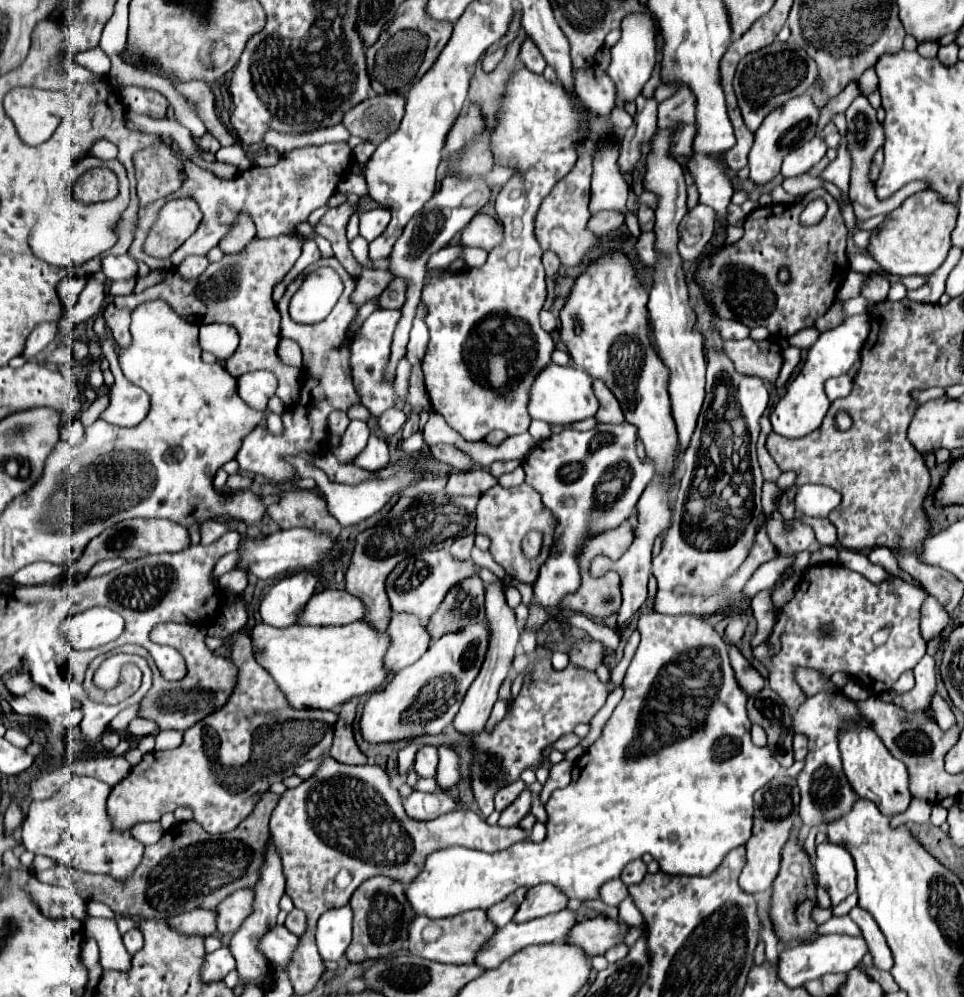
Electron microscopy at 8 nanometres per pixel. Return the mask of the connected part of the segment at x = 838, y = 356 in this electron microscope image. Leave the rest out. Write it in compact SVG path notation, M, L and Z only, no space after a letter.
M868 313L854 315L844 322L846 322L846 325L852 325L852 329L842 331L846 325L840 325L840 327L828 329L828 331L822 331L820 337L816 339L816 343L808 349L806 363L804 363L800 375L788 385L786 395L778 401L778 405L774 407L774 411L770 415L770 423L772 423L774 433L794 439L794 437L804 437L810 431L820 427L820 423L822 423L822 419L824 419L824 415L830 407L830 401L824 393L824 381L830 379L830 377L846 375L850 371L850 367L858 361L860 349L862 349L862 345L867 339L866 337L868 337L867 323L870 330L870 316Z

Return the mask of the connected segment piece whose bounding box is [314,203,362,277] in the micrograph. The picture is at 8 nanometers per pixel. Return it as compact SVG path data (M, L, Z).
M344 203L336 209L328 209L324 213L324 217L320 219L320 223L314 227L314 233L322 235L324 239L328 239L332 243L334 257L344 265L344 269L352 277L360 277L362 265L354 259L354 255L348 247L348 239L346 239L346 223L354 211L356 211L356 207L350 203Z

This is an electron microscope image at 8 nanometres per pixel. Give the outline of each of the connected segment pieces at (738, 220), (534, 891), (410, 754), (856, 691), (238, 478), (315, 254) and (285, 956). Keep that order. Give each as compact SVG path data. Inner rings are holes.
M730 203L728 205L728 215L726 215L726 221L730 223L730 225L744 225L744 211L738 207L738 205L734 205L734 203Z
M538 885L530 887L522 905L514 913L514 923L526 923L556 911L562 911L568 903L568 897L558 891L554 885Z
M410 741L398 753L398 773L408 773L413 766L418 746L414 741Z
M848 681L842 691L844 691L846 697L850 697L854 701L866 701L870 697L870 693L860 683L856 683L856 681Z
M230 475L228 477L228 481L226 481L226 487L230 489L230 491L246 491L248 487L252 485L252 479L248 479L248 477L242 477L242 475Z
M306 241L304 247L302 247L300 261L297 262L300 265L296 265L296 267L290 271L290 275L288 275L288 283L290 283L300 271L304 271L308 265L312 265L312 263L318 261L318 259L320 259L320 251L318 251L317 244L314 243L314 241Z
M274 925L274 929L270 929L270 933L262 937L262 941L258 941L258 949L262 949L262 955L268 961L278 963L280 967L286 967L296 945L298 937L290 933L284 925Z

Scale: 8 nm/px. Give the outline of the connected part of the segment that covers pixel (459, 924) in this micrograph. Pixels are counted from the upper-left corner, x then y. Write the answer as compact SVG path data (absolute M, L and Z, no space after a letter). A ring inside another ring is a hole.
M476 909L476 911L466 911L454 917L446 917L446 919L428 919L428 917L414 917L414 921L410 921L410 933L408 933L408 951L430 959L430 961L442 961L442 963L454 963L454 965L462 965L462 963L474 963L476 953L482 949L482 945L488 941L488 937L494 933L494 925L488 921L486 911Z

